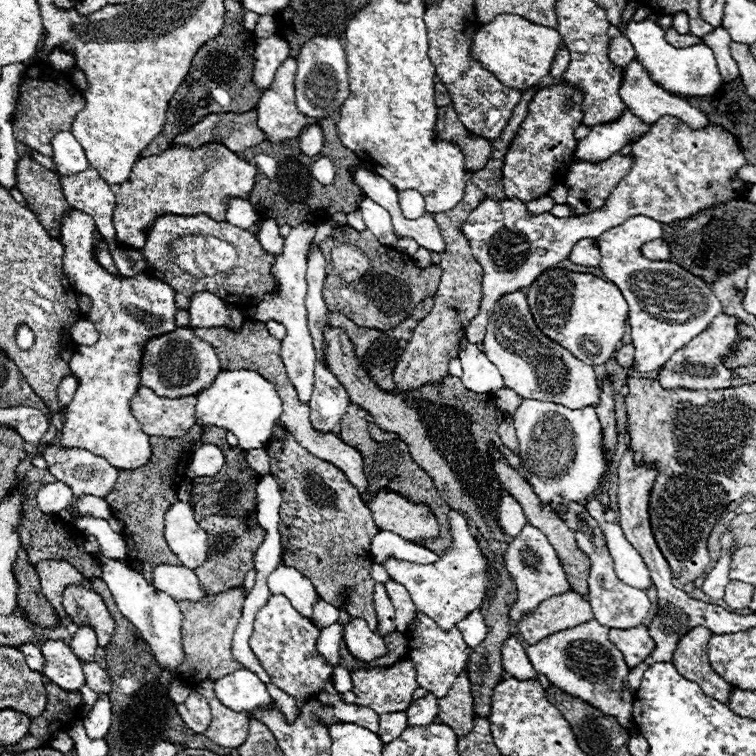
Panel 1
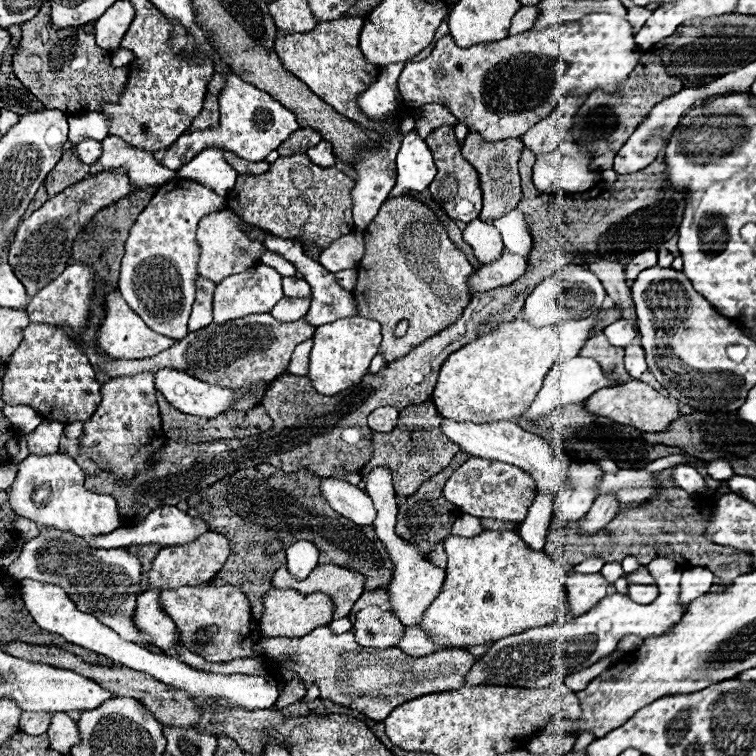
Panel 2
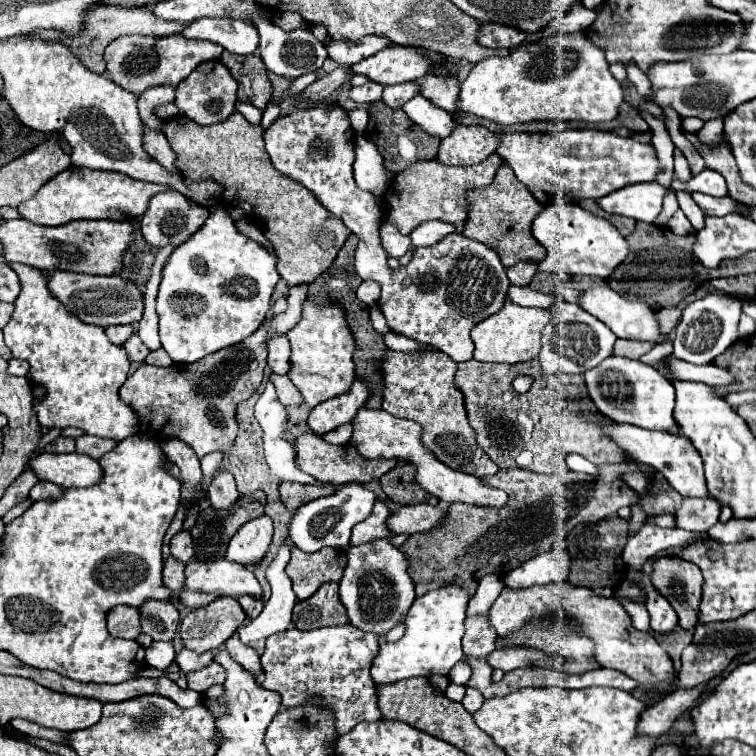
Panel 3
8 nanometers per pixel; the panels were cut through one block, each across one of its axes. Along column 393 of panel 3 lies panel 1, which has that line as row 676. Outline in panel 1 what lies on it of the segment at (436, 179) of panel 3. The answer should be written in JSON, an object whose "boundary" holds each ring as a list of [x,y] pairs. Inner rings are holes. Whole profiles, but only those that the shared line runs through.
{"boundary":[[[244,586],[230,588],[226,592],[220,592],[216,596],[206,596],[198,602],[180,600],[182,610],[182,646],[186,654],[186,662],[180,664],[178,674],[186,682],[202,682],[202,680],[218,680],[226,674],[232,674],[234,670],[244,668],[234,656],[232,656],[232,638],[242,614],[242,602],[246,598]]]}

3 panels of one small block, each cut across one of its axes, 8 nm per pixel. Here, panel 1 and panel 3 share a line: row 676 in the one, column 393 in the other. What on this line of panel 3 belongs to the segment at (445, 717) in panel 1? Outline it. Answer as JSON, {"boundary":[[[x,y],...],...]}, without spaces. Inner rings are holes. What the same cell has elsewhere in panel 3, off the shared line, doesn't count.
{"boundary":[[[302,434],[296,440],[296,464],[302,472],[308,472],[310,476],[314,476],[318,482],[322,484],[334,484],[334,486],[342,486],[348,482],[370,482],[380,478],[382,474],[386,474],[388,470],[392,470],[396,466],[396,458],[364,458],[358,454],[358,450],[352,444],[344,444],[344,446],[334,446],[328,444],[326,440],[314,436],[314,434]]]}

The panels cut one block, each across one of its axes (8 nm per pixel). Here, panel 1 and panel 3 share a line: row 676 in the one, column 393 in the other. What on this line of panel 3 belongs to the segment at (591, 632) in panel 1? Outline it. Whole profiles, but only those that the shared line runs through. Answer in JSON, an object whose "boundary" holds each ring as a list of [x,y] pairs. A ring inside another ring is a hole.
{"boundary":[[[374,540],[374,542],[362,544],[362,546],[348,548],[346,556],[348,556],[348,564],[346,564],[344,576],[340,580],[340,600],[346,608],[348,622],[364,632],[372,632],[372,634],[380,634],[380,636],[388,634],[396,624],[404,622],[412,602],[416,600],[412,578],[406,572],[408,560],[404,558],[404,554],[400,554],[400,548],[390,544],[390,540]]]}

